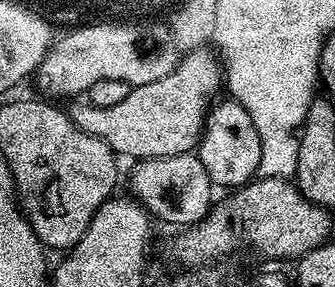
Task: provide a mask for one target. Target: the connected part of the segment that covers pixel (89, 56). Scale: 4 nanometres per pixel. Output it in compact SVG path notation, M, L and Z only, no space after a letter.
M100 22L90 25L78 25L72 29L66 30L65 35L56 40L53 46L49 48L47 54L43 57L43 61L37 66L35 72L35 80L37 79L37 87L46 96L49 95L73 95L69 97L77 97L80 93L88 93L91 89L91 85L95 85L95 81L127 81L127 85L130 87L138 87L139 85L151 85L151 81L159 81L159 77L167 77L167 73L171 73L177 67L179 62L179 50L175 45L175 41L172 39L172 35L161 31L161 28L150 27L150 28L115 28L115 27L105 27Z

